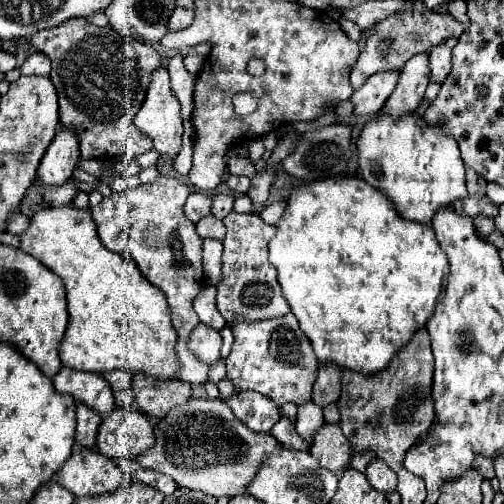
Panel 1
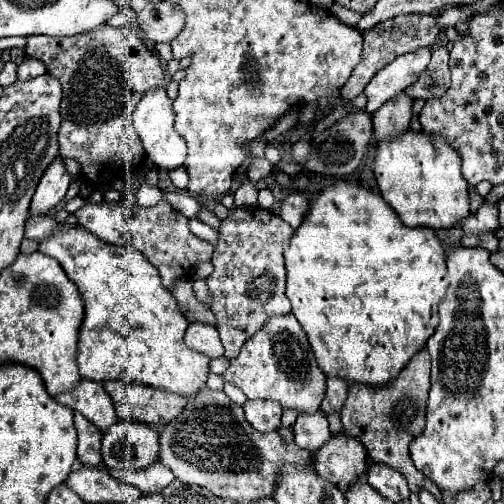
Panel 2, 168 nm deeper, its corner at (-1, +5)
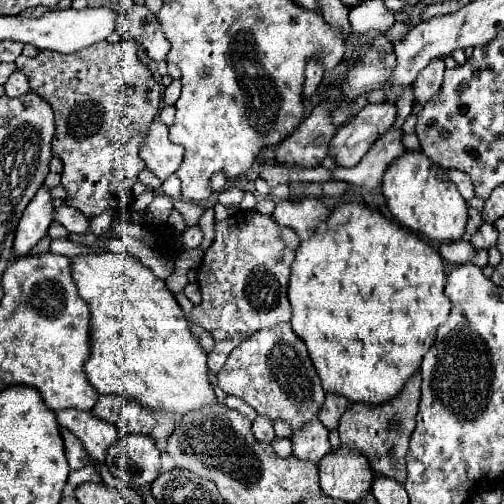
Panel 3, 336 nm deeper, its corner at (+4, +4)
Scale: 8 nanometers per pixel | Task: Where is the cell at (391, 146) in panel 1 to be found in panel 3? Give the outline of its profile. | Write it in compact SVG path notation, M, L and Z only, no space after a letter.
M407 149L401 157L397 157L387 167L381 187L387 207L399 225L435 241L457 241L463 237L467 223L467 203L455 189L455 183L449 181L447 169L435 165L435 161L431 161L423 151Z

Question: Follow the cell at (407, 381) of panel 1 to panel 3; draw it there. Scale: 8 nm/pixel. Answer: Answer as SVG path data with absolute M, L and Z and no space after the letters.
M415 371L405 387L387 403L367 405L367 403L349 403L339 421L341 443L349 449L361 451L375 473L397 479L399 483L407 481L407 463L405 455L409 449L409 439L415 429L415 415L421 397L421 373Z

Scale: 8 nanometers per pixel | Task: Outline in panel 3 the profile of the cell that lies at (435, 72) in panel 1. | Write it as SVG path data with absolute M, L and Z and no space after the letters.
M435 59L431 61L423 73L419 73L419 77L415 79L415 85L413 85L413 95L415 95L415 101L413 101L413 111L411 113L419 113L423 109L423 105L427 101L431 101L437 93L439 93L439 87L443 83L443 73L445 73L445 63L443 59Z

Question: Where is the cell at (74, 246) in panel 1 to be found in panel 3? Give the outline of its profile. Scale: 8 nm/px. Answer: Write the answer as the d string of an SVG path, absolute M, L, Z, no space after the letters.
M87 253L71 257L71 275L79 297L87 301L91 311L91 355L83 365L87 381L97 393L115 393L125 399L135 399L143 407L167 409L183 417L191 409L215 403L215 393L207 377L207 353L199 347L189 331L189 323L177 305L173 293L157 279L149 267L129 253Z

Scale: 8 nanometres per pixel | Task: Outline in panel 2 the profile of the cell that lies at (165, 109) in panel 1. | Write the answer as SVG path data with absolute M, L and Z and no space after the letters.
M156 90L156 92L148 92L136 112L134 112L134 128L142 140L142 146L146 150L146 158L148 162L152 162L154 166L158 166L160 170L176 170L184 164L186 158L186 142L180 138L180 134L174 130L174 110L172 110L172 100L168 98L166 90Z

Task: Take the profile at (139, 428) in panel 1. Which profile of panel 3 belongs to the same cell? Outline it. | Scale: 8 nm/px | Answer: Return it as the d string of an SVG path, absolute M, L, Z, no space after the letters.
M131 433L115 439L115 443L107 449L105 465L121 481L145 487L159 475L159 457L161 451L155 447L155 441L151 437Z

